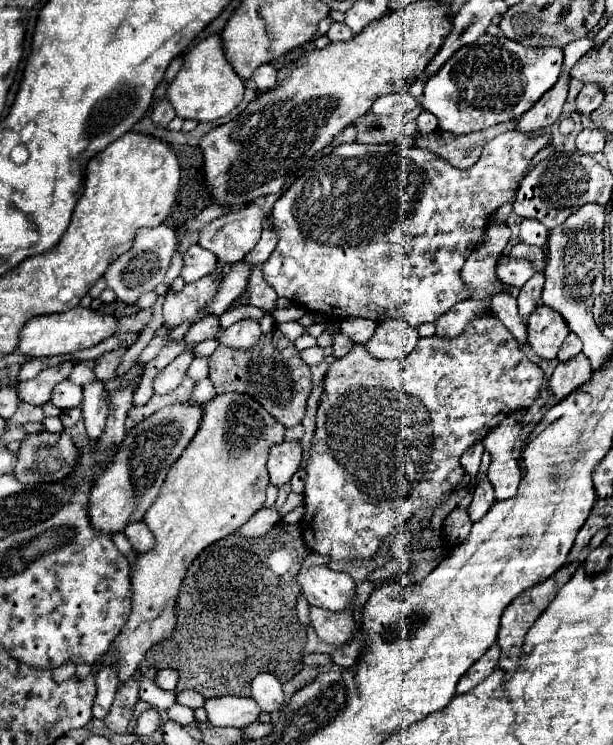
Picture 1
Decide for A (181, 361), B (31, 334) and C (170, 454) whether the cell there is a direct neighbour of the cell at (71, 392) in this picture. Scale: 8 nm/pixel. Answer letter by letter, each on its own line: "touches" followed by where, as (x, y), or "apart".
A: apart
B: apart
C: apart

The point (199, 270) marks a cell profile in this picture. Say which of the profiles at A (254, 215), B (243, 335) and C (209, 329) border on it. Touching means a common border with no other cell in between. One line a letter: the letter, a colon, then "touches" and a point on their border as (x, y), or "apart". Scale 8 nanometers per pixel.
A: touches (209, 250)
B: apart
C: apart

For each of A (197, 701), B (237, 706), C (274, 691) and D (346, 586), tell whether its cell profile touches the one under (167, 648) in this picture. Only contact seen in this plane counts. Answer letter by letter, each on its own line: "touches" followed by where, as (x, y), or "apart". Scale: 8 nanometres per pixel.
A: touches (194, 691)
B: touches (228, 694)
C: touches (261, 673)
D: touches (296, 580)

